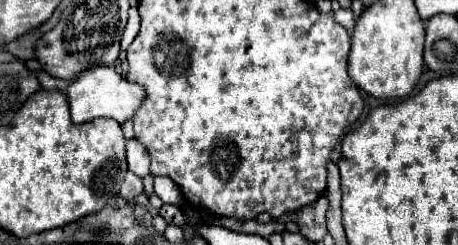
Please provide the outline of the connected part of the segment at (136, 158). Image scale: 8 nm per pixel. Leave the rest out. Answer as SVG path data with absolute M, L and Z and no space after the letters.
M135 140L127 142L127 164L129 164L129 170L139 178L145 178L151 174L147 150L143 150L143 146L139 146L139 142Z

